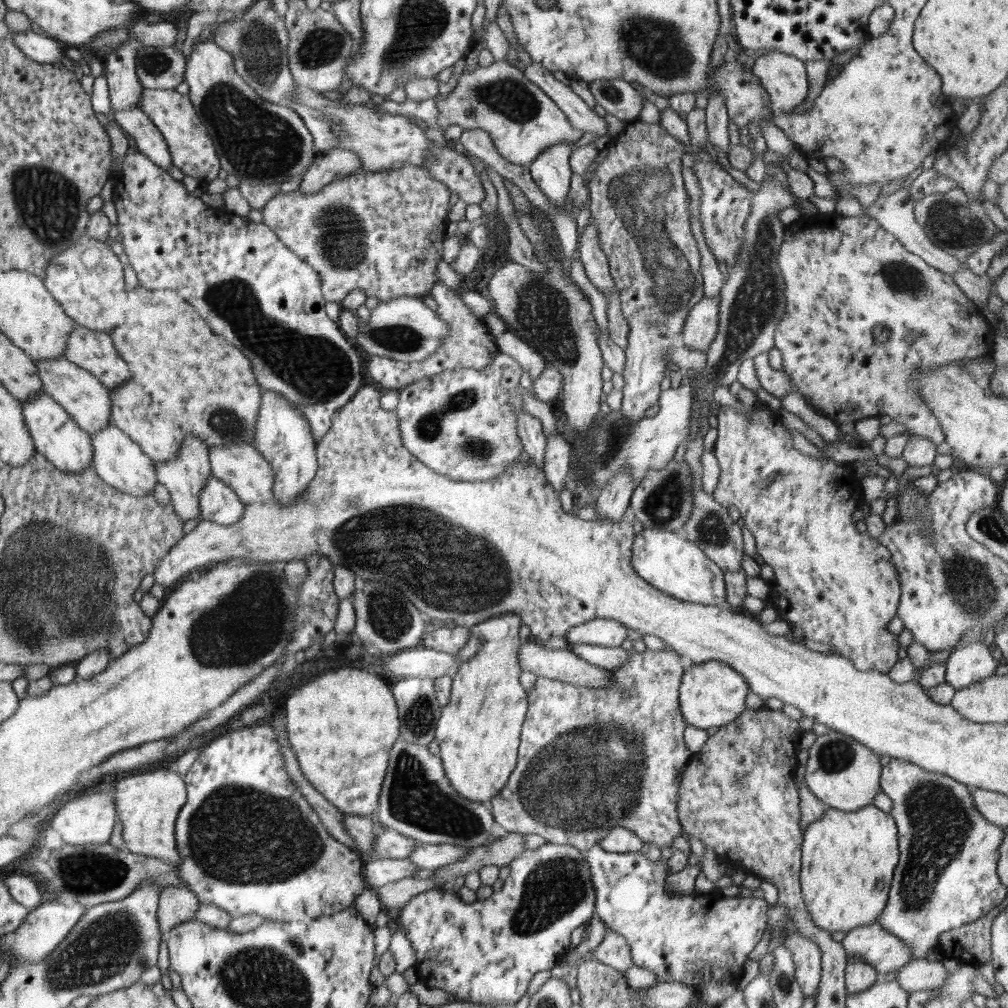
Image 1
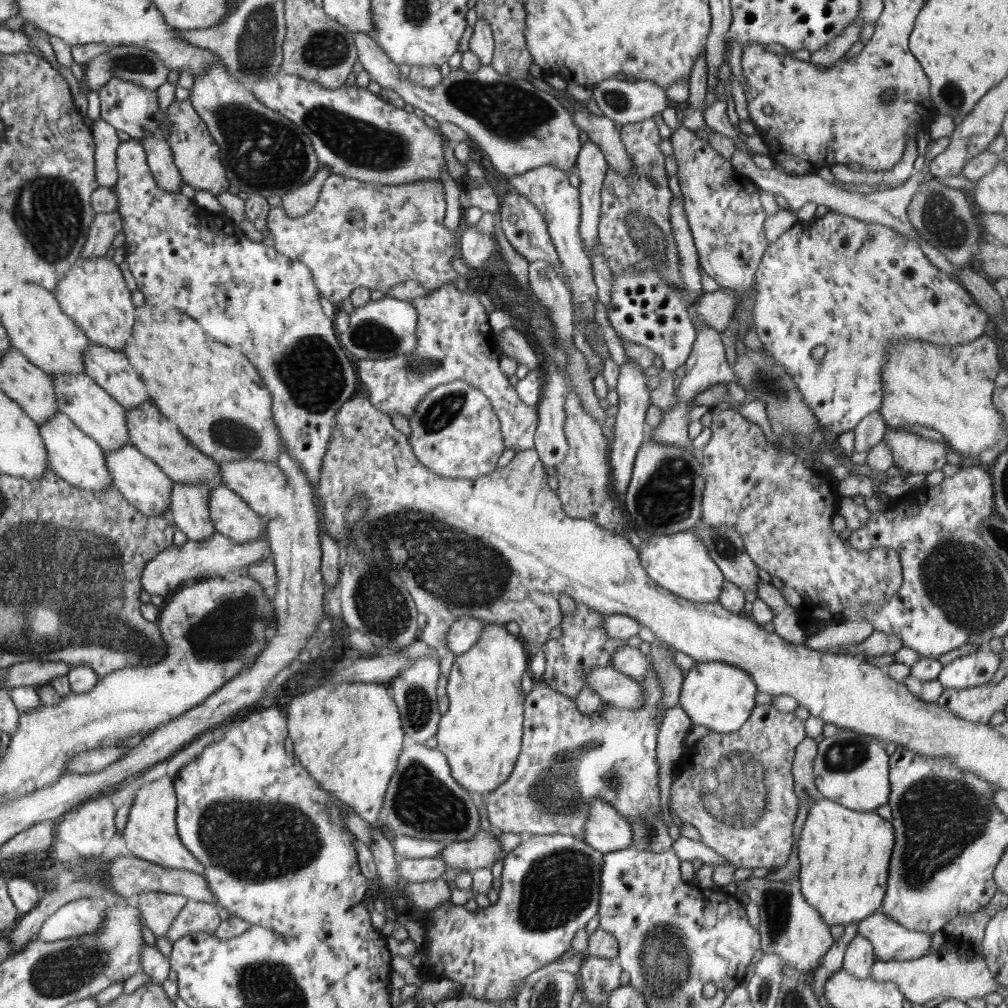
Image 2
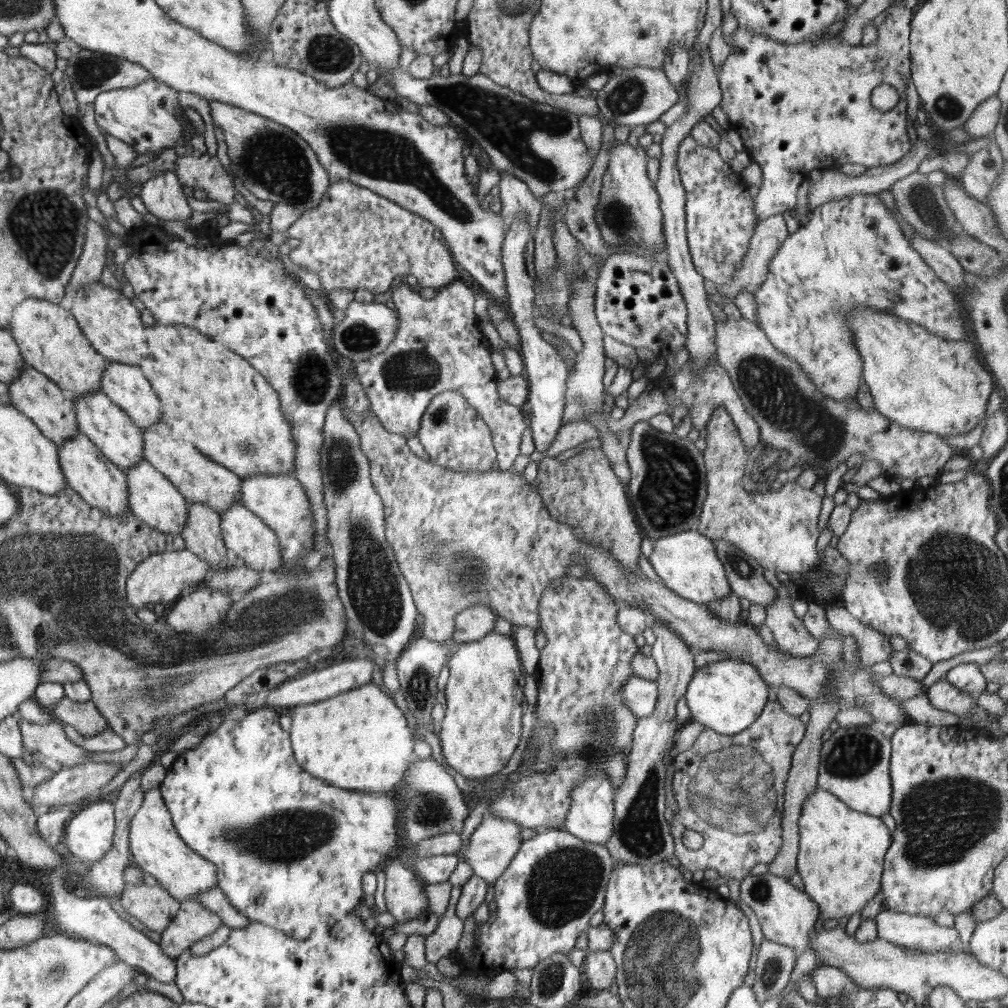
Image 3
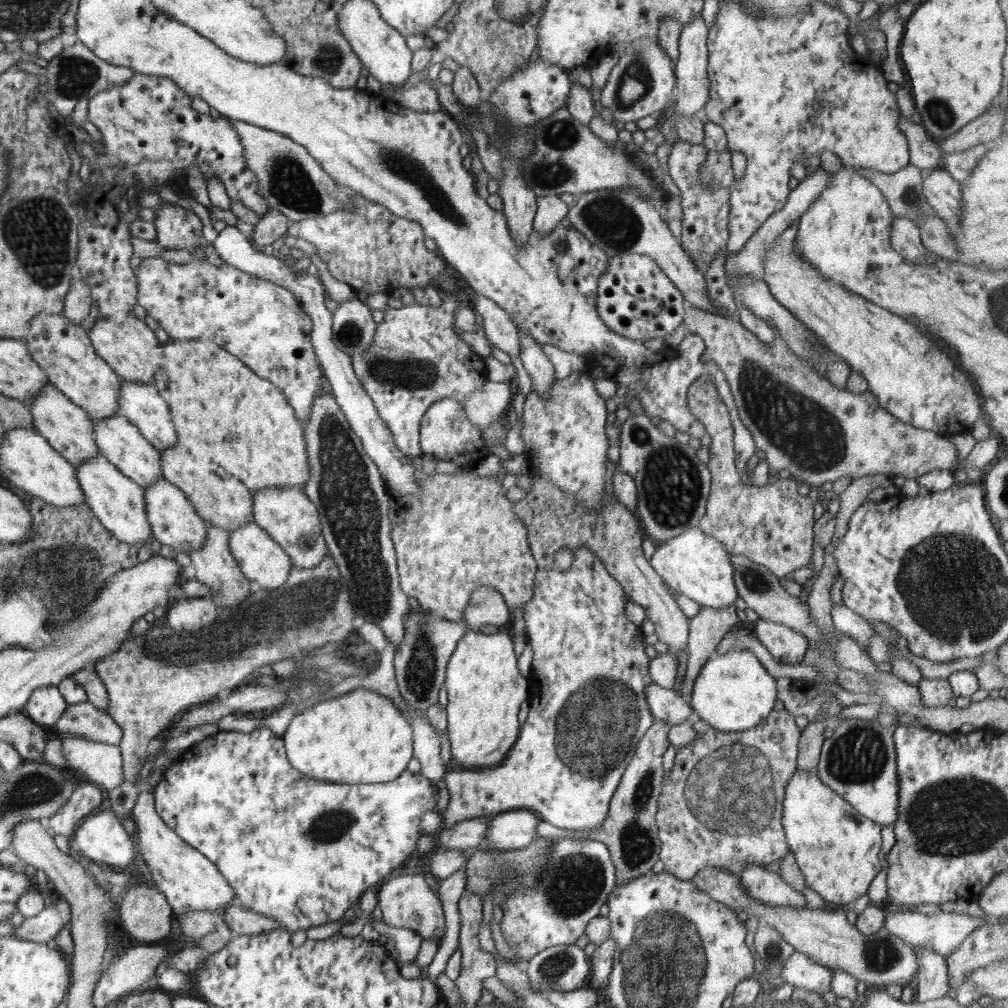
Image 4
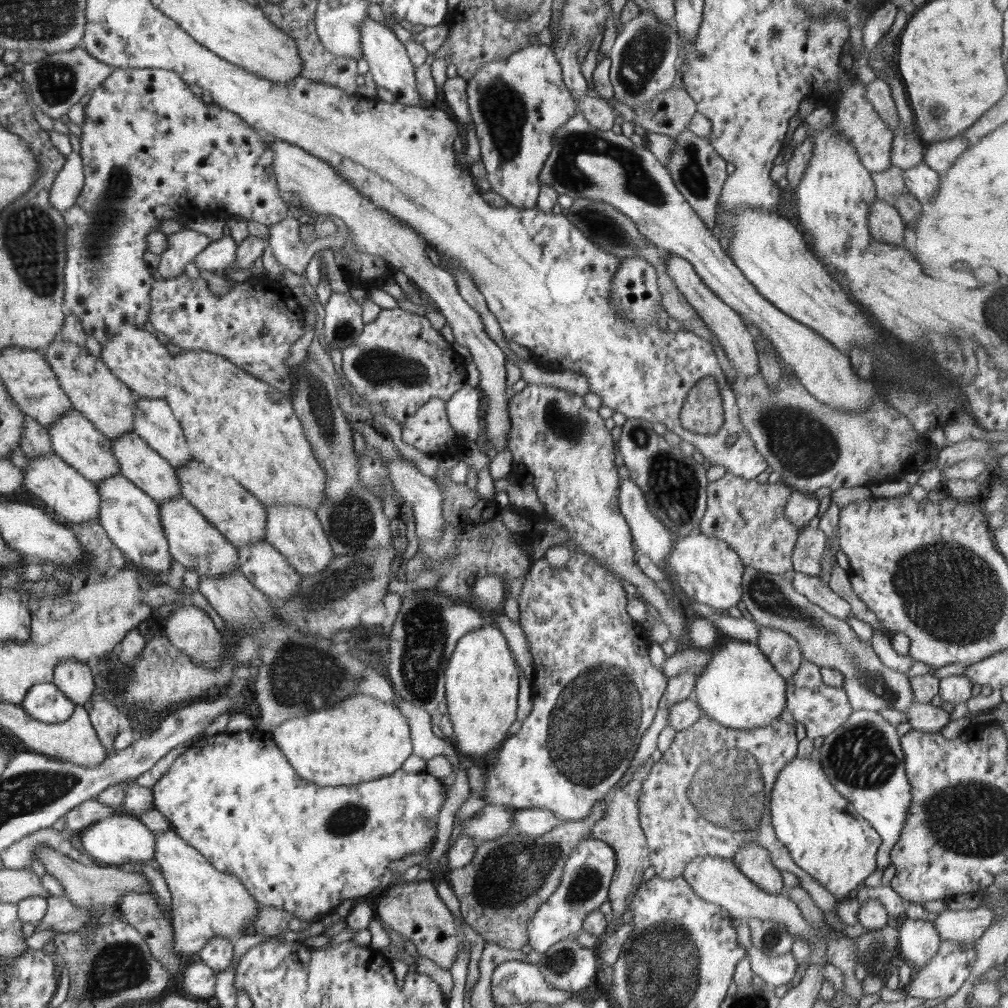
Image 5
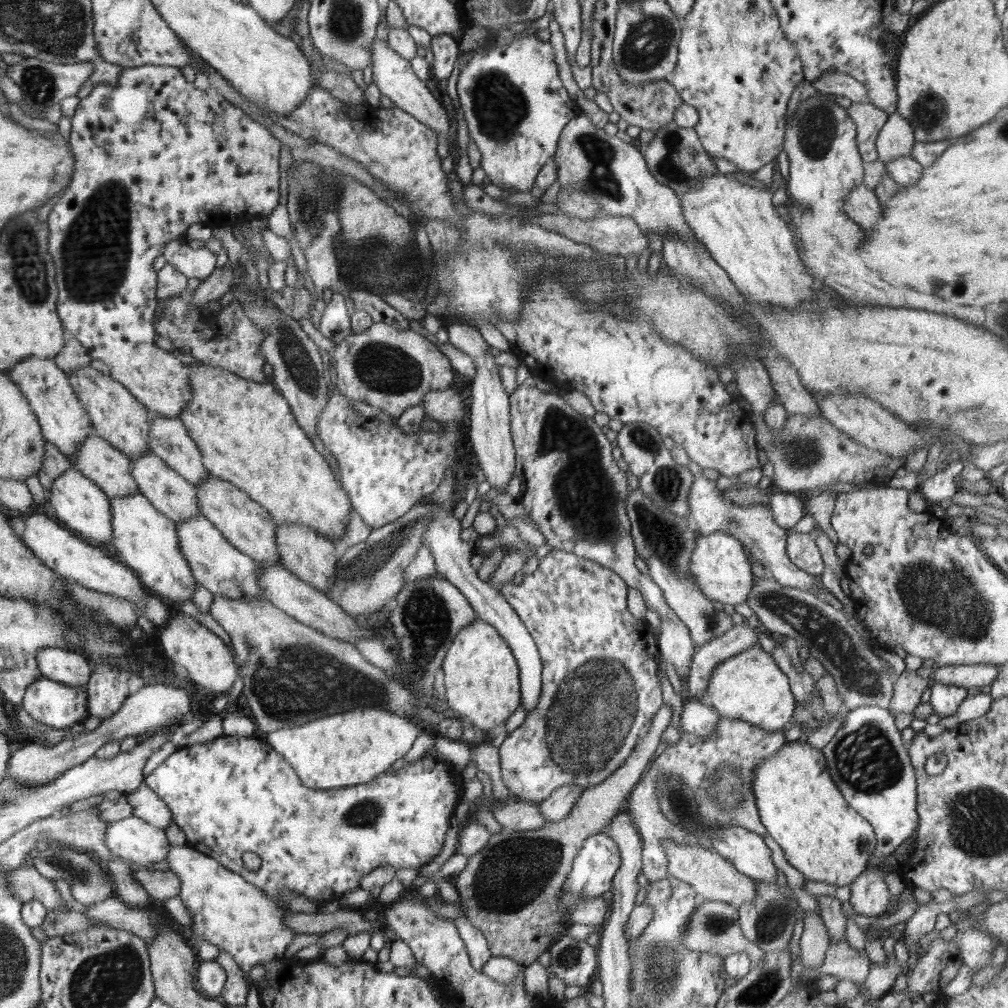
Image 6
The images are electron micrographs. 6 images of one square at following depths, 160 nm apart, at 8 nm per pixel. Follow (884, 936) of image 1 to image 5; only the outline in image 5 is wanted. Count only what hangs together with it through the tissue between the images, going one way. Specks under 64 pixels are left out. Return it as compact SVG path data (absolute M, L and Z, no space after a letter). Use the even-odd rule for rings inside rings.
M986 906L966 911L946 909L933 923L941 940L964 943L978 940L998 917Z

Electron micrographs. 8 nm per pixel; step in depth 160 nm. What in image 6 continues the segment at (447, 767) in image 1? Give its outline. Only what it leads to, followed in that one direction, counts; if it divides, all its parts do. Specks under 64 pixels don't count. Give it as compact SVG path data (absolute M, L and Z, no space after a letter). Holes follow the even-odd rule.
M474 620L462 628L446 652L442 668L450 708L466 716L478 732L502 726L522 704L514 654L500 633L487 622Z

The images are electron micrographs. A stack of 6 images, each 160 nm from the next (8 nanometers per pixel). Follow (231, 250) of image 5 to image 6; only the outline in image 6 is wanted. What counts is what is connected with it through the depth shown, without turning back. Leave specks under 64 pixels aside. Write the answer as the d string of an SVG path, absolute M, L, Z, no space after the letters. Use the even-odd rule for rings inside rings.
M180 239L173 240L165 246L164 258L175 266L176 271L184 273L190 278L204 280L216 268L217 254L206 247L194 250L187 242Z

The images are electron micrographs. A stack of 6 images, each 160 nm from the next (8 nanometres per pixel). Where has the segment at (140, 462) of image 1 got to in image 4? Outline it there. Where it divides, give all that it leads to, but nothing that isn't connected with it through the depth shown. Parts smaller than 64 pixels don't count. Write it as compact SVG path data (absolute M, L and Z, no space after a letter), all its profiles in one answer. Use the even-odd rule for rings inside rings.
M164 478L158 479L153 486L144 489L155 540L158 540L161 545L171 546L176 553L186 553L188 556L206 546L206 540L209 539L209 526L193 508L189 497L177 485Z

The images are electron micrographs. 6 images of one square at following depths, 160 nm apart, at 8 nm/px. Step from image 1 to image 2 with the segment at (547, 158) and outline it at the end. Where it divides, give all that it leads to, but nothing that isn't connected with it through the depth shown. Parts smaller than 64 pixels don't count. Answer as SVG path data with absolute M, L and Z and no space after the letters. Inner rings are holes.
M546 165L542 168L534 168L522 176L508 177L508 183L511 184L515 190L527 196L527 199L544 215L547 229L549 235L551 236L554 246L557 248L559 259L561 260L563 270L567 276L567 281L569 282L568 288L572 294L572 304L574 311L574 320L580 319L581 321L587 322L587 328L585 328L584 334L591 345L593 351L598 354L601 358L599 352L597 352L597 326L598 324L594 321L595 304L598 301L597 298L597 285L593 279L593 266L591 265L591 260L585 253L580 235L579 235L579 224L581 221L581 204L580 204L580 189L579 187L574 187L570 185L568 181L568 174L564 174L561 169L554 166Z

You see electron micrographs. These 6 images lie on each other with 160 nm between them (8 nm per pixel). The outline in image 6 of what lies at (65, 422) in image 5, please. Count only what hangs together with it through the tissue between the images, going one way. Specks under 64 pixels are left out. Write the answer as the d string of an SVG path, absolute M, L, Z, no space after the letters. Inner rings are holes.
M90 435L72 459L73 466L95 481L110 498L140 493L133 476L133 461L105 438Z

